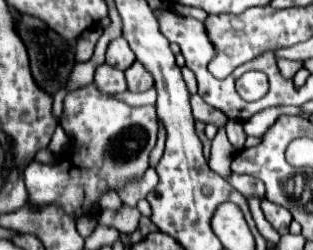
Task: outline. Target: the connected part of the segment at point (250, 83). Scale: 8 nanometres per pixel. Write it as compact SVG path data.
M245 72L235 83L236 91L247 102L261 99L269 89L269 82L263 72Z

